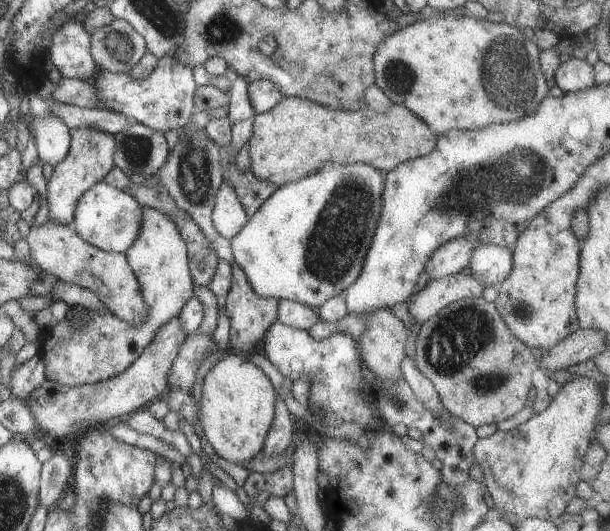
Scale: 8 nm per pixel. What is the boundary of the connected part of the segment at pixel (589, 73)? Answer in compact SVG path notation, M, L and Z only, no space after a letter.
M569 54L558 66L555 76L555 86L563 94L578 92L594 86L594 66L586 59L578 59Z

